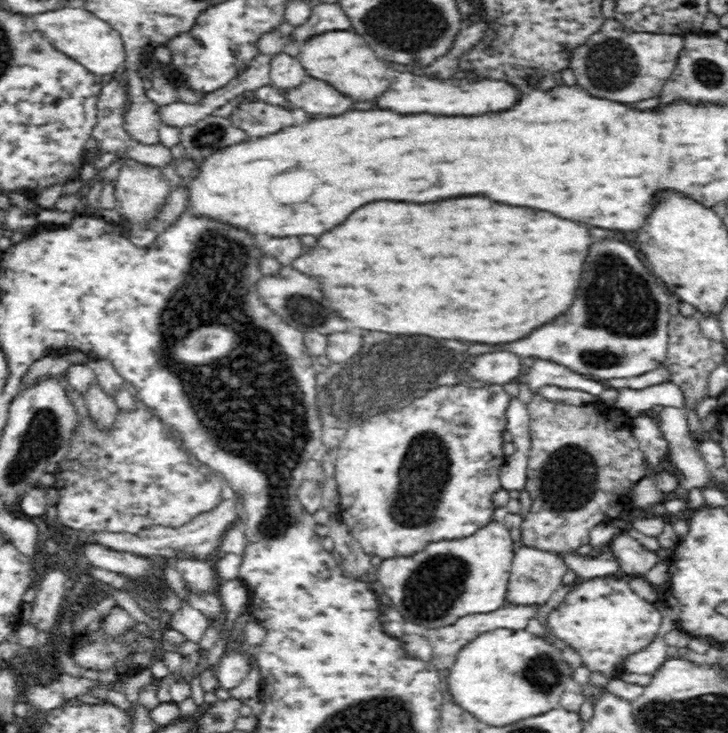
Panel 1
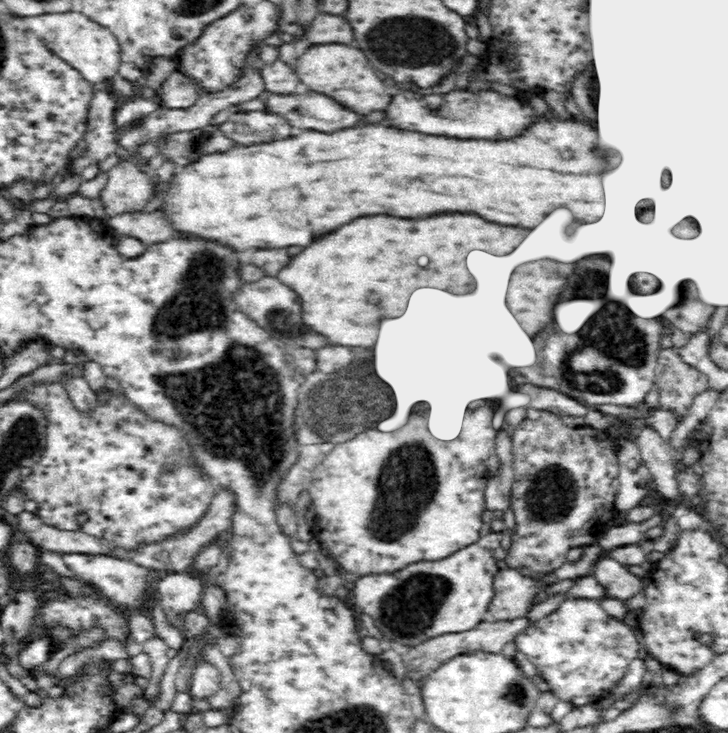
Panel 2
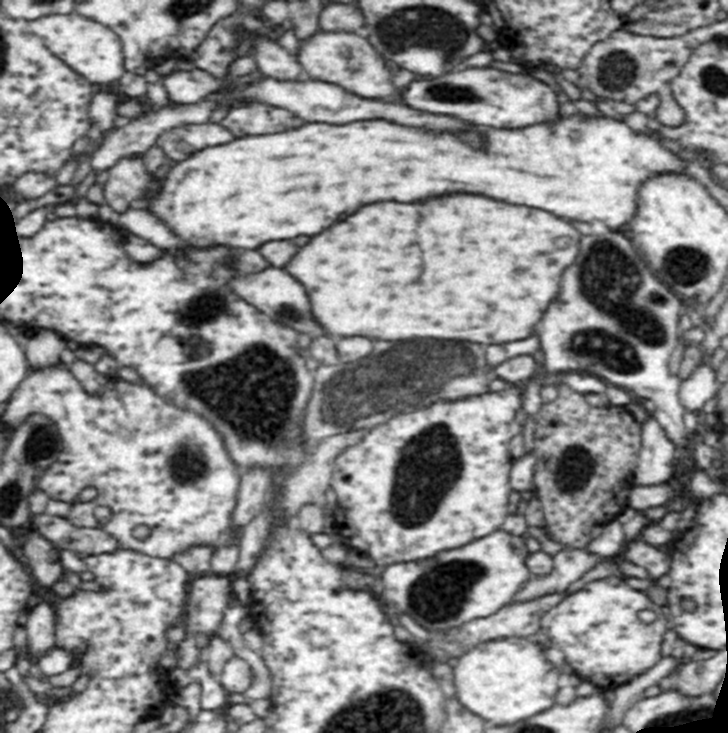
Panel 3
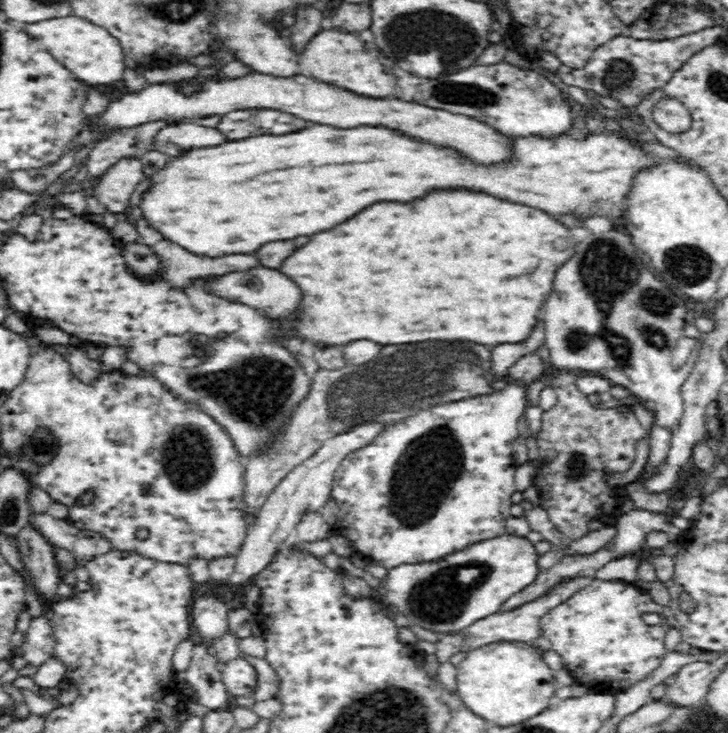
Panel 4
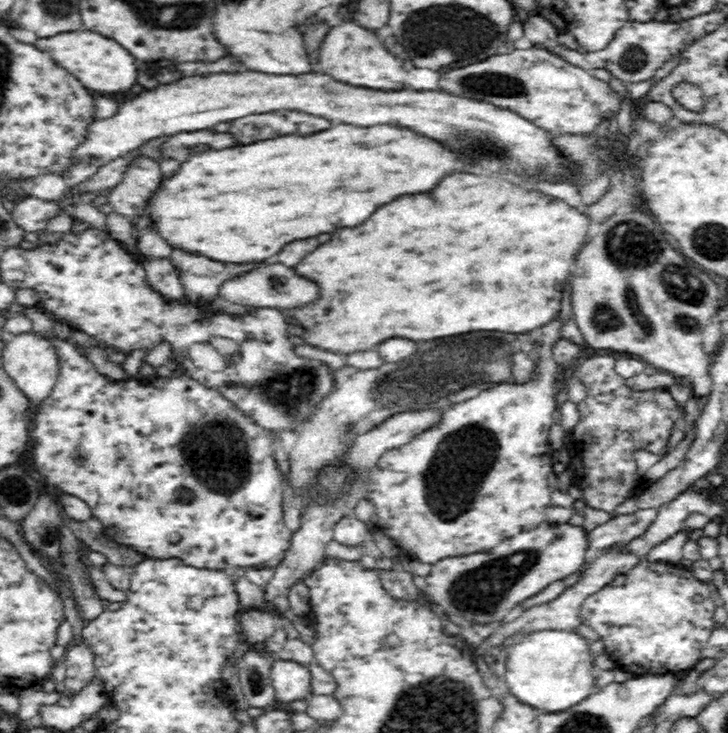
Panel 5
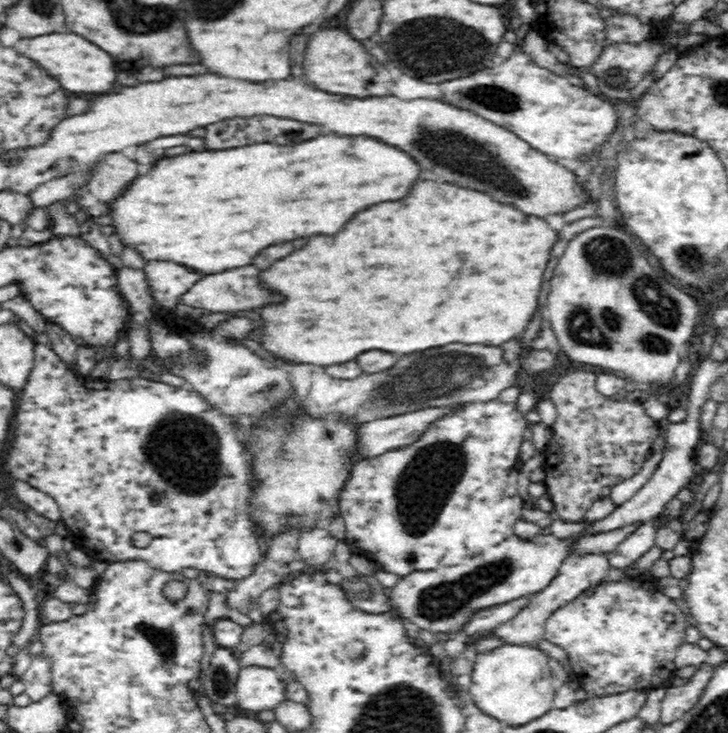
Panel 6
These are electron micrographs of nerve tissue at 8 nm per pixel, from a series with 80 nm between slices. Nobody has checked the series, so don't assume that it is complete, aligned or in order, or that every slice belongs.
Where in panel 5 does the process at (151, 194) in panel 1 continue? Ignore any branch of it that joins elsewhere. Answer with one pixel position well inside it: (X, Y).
(130, 197)

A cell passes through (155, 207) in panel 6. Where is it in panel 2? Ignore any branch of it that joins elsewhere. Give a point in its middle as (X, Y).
(577, 185)

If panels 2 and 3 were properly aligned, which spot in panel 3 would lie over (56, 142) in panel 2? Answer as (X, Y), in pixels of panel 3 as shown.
(63, 141)

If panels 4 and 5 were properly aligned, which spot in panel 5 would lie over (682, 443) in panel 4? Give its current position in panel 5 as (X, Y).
(715, 420)

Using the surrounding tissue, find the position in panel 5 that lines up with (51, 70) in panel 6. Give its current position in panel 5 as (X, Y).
(69, 72)

